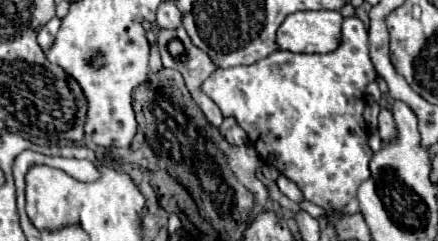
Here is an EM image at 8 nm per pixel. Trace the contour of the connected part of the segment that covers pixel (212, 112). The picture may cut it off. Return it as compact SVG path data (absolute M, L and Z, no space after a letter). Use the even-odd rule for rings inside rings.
M161 28L161 30L157 32L157 46L159 46L159 54L161 54L163 66L175 68L175 70L179 70L179 72L183 74L185 84L187 84L187 90L191 92L193 100L199 104L199 108L203 110L203 114L207 116L207 120L209 120L213 126L219 128L221 122L223 122L223 114L221 114L221 110L217 108L217 104L213 104L213 100L209 100L209 96L205 96L205 92L201 90L203 80L217 68L217 66L211 62L211 58L209 58L203 50L199 50L199 48L189 40L185 28L173 28L173 30L171 30L171 28Z

